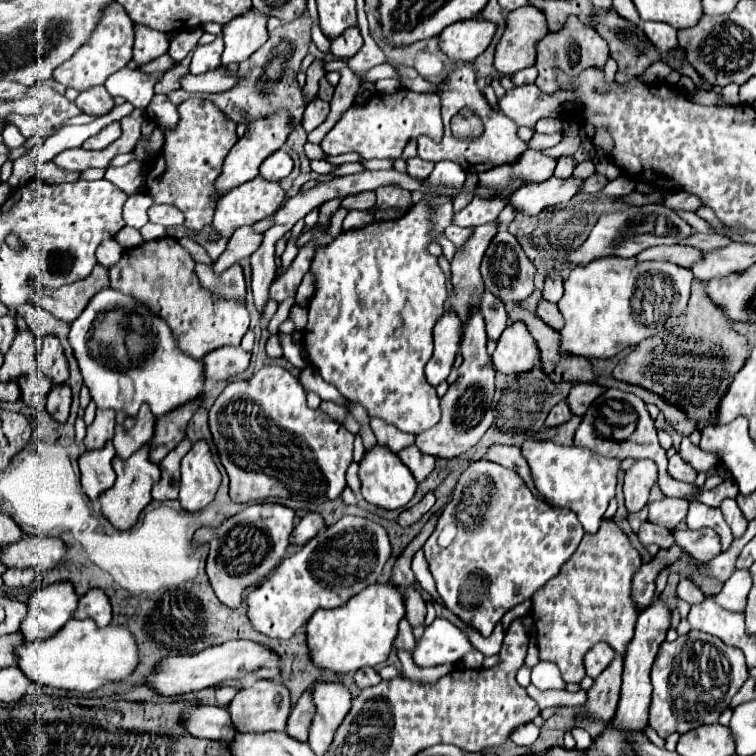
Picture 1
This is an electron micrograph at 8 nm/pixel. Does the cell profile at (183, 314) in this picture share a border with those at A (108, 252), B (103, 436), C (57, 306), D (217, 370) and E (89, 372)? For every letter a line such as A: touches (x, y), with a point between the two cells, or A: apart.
A: touches (117, 261)
B: apart
C: touches (108, 278)
D: touches (220, 347)
E: touches (175, 338)

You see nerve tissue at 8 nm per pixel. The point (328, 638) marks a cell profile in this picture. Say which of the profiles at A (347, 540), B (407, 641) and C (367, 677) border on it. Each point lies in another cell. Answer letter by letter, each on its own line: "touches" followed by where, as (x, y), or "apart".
A: touches (338, 606)
B: touches (396, 632)
C: touches (362, 668)

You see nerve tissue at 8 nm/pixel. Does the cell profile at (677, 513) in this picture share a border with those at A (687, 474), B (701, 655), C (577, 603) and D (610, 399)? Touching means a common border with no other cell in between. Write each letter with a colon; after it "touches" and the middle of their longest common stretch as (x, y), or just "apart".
A: apart
B: apart
C: apart
D: touches (674, 496)

